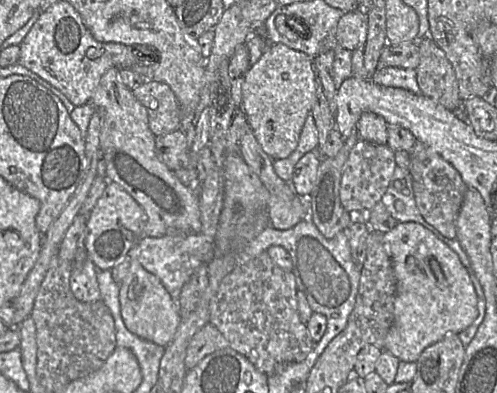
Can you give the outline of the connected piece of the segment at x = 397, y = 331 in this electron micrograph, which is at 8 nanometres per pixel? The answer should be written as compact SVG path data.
M417 222L398 223L390 231L384 233L384 242L392 261L397 290L394 320L382 349L392 353L400 361L416 362L426 347L438 342L447 334L458 334L463 331L479 315L478 295L471 279L471 272L445 240L436 232Z

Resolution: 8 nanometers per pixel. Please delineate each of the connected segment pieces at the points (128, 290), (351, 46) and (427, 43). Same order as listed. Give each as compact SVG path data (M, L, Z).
M133 246L128 252L131 264L127 276L120 284L120 314L125 327L133 334L167 347L173 340L181 320L177 300L174 300L160 279L143 268L138 260L139 250Z
M357 8L341 17L335 27L334 38L338 46L353 52L365 42L366 31L366 19Z
M428 37L417 39L419 64L415 68L421 95L449 110L462 106L455 71L444 52Z

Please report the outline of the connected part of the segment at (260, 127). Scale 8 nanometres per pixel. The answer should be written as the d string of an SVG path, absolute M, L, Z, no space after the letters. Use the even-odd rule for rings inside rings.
M282 43L271 44L243 76L238 110L243 112L261 148L272 160L288 157L298 144L305 119L314 103L313 59Z

